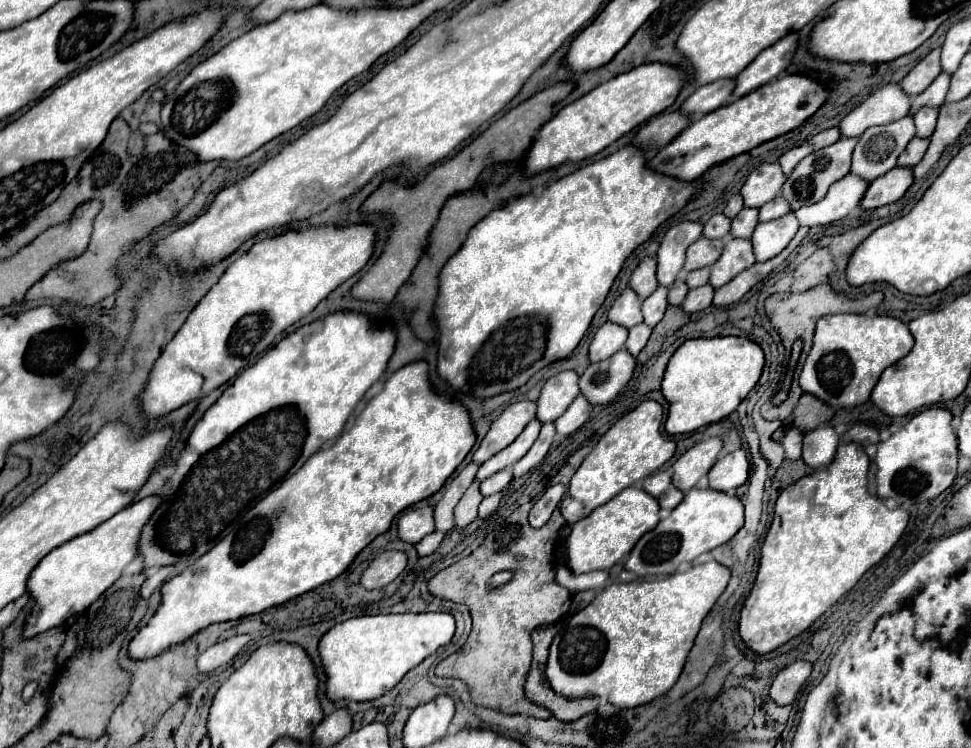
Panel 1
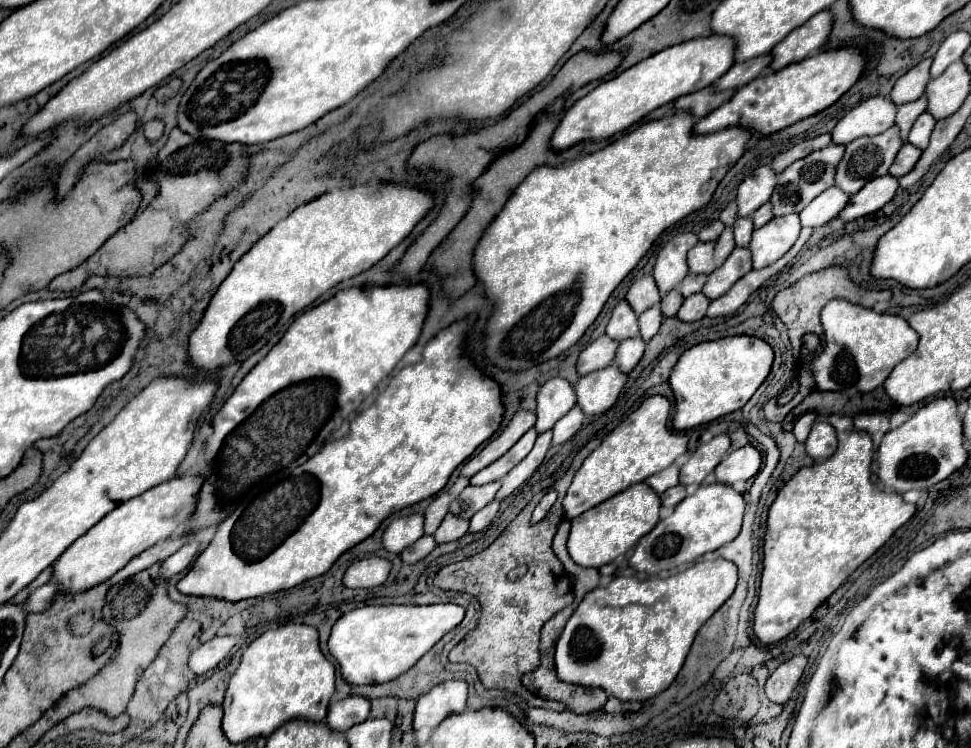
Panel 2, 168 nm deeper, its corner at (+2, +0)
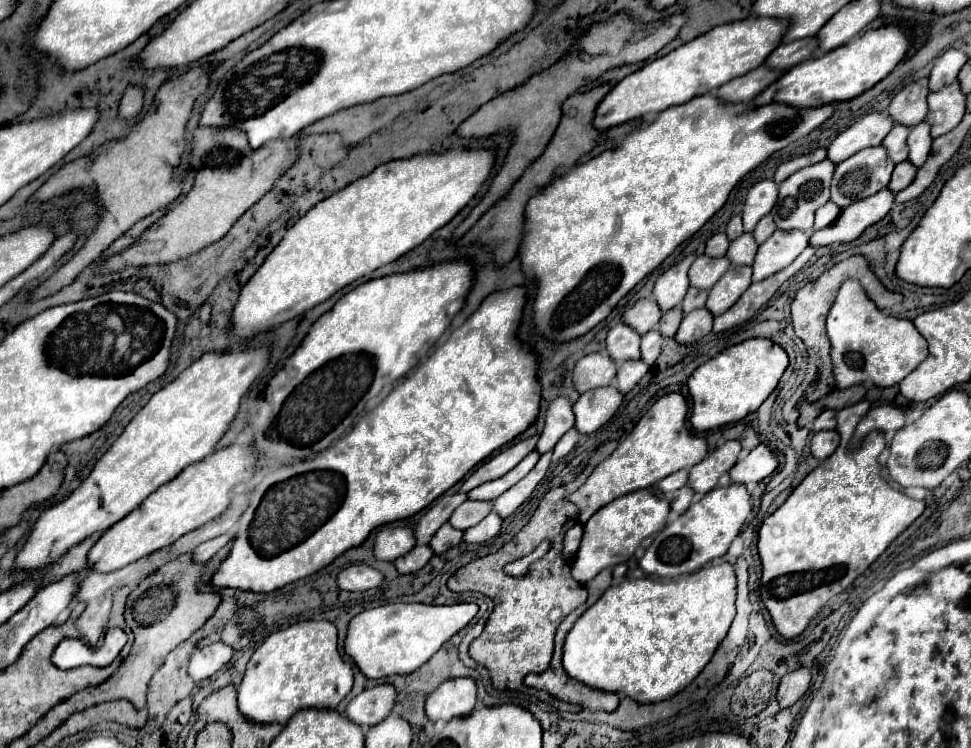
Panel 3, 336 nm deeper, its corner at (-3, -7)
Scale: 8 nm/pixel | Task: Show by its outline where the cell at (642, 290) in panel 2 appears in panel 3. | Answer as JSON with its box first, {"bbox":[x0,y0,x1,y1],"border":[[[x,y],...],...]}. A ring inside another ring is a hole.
{"bbox":[622,297,662,335],"border":[[[646,297],[646,299],[636,301],[636,303],[624,313],[622,321],[624,321],[626,325],[630,325],[632,329],[636,329],[640,335],[644,335],[644,333],[648,333],[650,329],[654,329],[654,327],[658,325],[660,317],[662,317],[662,311],[660,311],[658,303],[656,303],[654,299],[648,299],[648,297]]]}

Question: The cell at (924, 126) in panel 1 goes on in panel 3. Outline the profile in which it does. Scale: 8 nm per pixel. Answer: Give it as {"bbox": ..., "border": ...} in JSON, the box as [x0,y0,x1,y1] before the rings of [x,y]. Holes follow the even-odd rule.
{"bbox":[908,121,932,167],"border":[[[926,121],[918,123],[916,127],[912,127],[910,131],[910,137],[908,137],[908,149],[910,149],[910,155],[908,159],[920,167],[924,165],[924,161],[928,159],[930,155],[930,149],[932,149],[932,137],[930,137],[930,125]]]}

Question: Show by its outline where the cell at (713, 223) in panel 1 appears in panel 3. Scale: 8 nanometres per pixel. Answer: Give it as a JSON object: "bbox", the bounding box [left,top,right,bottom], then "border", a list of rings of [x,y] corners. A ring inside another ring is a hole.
{"bbox":[706,233,730,257],"border":[[[716,233],[716,235],[712,235],[712,237],[706,241],[706,255],[710,255],[710,257],[726,255],[728,245],[730,245],[730,241],[728,241],[726,233]]]}

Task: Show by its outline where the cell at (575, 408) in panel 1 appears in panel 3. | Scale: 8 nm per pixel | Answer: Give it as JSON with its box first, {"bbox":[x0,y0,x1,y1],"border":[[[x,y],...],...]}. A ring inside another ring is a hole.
{"bbox":[552,427,580,461],"border":[[[572,427],[570,431],[566,431],[566,433],[562,435],[562,439],[556,443],[554,453],[552,453],[552,459],[554,459],[554,461],[558,461],[558,459],[562,459],[564,455],[568,455],[568,453],[576,447],[578,437],[580,437],[580,433],[578,433],[578,429],[576,429],[576,427]]]}

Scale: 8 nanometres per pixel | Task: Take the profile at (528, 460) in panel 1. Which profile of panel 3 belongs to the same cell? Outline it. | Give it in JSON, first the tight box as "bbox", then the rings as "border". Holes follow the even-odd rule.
{"bbox":[494,453,552,519],"border":[[[544,453],[544,455],[538,459],[536,467],[534,467],[522,481],[518,481],[516,485],[512,485],[508,491],[504,491],[504,493],[494,501],[494,511],[496,511],[502,519],[506,519],[510,513],[514,513],[514,511],[532,495],[532,491],[534,491],[536,485],[544,479],[544,475],[546,475],[546,471],[548,471],[548,467],[550,467],[550,455],[552,455],[552,453]]]}

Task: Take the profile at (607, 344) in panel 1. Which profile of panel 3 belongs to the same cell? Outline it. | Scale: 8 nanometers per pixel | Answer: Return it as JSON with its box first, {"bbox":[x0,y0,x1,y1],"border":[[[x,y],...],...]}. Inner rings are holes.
{"bbox":[574,353,616,393],"border":[[[590,353],[574,367],[574,387],[578,393],[612,385],[616,375],[616,361],[608,353]]]}

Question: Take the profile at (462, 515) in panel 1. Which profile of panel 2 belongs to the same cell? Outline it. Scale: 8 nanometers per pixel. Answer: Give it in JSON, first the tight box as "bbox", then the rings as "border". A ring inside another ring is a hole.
{"bbox":[433,514,469,544],"border":[[[447,514],[441,522],[441,526],[435,530],[433,538],[437,544],[445,544],[445,542],[453,542],[453,540],[459,540],[469,528],[469,520],[461,520],[453,514]]]}

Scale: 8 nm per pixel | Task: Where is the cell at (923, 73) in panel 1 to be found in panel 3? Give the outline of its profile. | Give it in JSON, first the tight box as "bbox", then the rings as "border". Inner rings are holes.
{"bbox":[888,77,930,127],"border":[[[926,77],[906,85],[892,99],[892,103],[888,107],[890,117],[896,123],[904,123],[908,127],[918,125],[928,113],[928,105],[926,105],[928,93],[930,93],[930,89],[928,89],[928,79]]]}

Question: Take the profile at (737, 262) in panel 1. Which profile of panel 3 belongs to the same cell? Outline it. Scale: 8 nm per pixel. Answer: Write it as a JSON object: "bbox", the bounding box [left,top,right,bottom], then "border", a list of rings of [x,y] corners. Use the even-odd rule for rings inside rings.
{"bbox":[706,267,752,315],"border":[[[732,267],[730,271],[726,271],[726,275],[710,289],[710,297],[706,303],[706,309],[712,315],[722,315],[724,311],[728,311],[738,299],[740,295],[750,287],[752,283],[752,267]]]}

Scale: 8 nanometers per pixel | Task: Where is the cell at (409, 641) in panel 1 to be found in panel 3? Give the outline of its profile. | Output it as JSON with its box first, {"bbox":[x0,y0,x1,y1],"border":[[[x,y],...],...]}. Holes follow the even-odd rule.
{"bbox":[344,603,478,679],"border":[[[392,603],[358,613],[346,631],[344,651],[354,659],[368,679],[384,679],[390,675],[408,675],[422,667],[452,635],[464,629],[478,613],[476,603],[458,605],[424,605],[424,603]]]}

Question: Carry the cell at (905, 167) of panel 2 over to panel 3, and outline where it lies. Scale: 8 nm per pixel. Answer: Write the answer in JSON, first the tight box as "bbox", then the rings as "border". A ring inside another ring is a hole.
{"bbox":[888,161,918,193],"border":[[[902,161],[900,165],[896,165],[896,169],[894,169],[894,173],[892,173],[892,179],[890,179],[890,183],[888,183],[888,189],[894,191],[894,193],[906,189],[906,187],[914,181],[916,171],[918,171],[918,169],[916,169],[910,161]]]}

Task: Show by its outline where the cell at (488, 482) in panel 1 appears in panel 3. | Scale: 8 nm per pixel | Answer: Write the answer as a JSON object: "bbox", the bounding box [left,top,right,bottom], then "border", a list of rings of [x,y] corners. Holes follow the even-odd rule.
{"bbox":[450,501,492,529],"border":[[[464,501],[450,517],[450,525],[456,529],[470,529],[478,525],[492,511],[492,501]]]}

